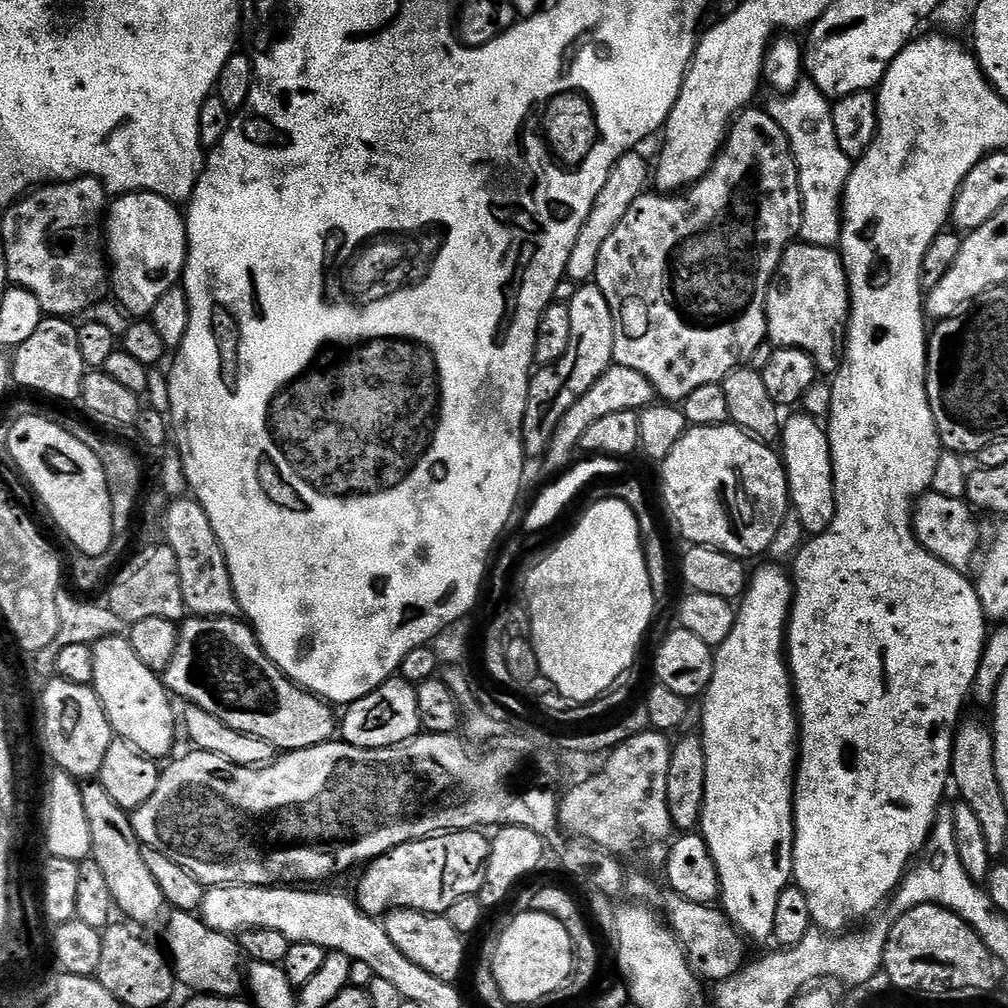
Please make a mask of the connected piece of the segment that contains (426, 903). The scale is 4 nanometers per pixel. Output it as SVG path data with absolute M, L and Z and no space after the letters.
M480 830L446 832L443 836L427 836L425 840L412 840L409 844L398 846L378 859L368 861L354 891L356 905L373 918L387 917L388 913L397 912L400 908L412 908L429 916L447 914L454 902L479 893L484 867L488 865L489 847L489 837Z

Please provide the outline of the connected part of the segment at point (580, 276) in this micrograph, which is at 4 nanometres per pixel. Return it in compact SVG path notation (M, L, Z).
M633 150L627 152L610 170L610 178L606 178L606 186L602 186L602 194L594 202L590 210L590 218L578 230L578 238L574 242L574 250L570 250L570 262L566 273L567 279L575 282L588 282L596 275L598 266L598 253L602 251L602 245L605 244L606 238L614 234L614 226L622 222L622 217L626 210L638 199L639 196L645 195L647 184L650 184L650 164L640 157L639 151Z

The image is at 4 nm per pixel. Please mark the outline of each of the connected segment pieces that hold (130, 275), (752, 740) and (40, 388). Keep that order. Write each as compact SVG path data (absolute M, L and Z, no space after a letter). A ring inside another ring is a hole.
M125 192L113 200L107 205L102 225L110 265L110 292L129 317L148 318L158 298L181 283L188 257L186 216L173 201L153 192Z
M774 566L778 568L760 568L757 572L751 573L748 587L744 589L744 595L740 597L738 601L738 607L736 608L736 621L734 626L730 630L730 634L726 638L726 642L722 642L719 648L714 652L714 674L712 675L712 681L708 687L707 692L704 693L702 701L704 703L704 717L701 722L702 739L704 741L704 753L706 754L706 794L704 795L704 805L700 811L700 823L698 825L699 835L704 837L706 846L710 850L710 854L714 858L714 866L718 872L718 878L720 879L720 897L719 903L722 905L722 911L729 920L732 921L733 927L740 933L741 937L752 940L766 940L766 942L772 940L772 931L774 930L774 906L778 906L778 898L782 894L784 888L789 887L790 881L793 879L792 875L792 847L794 846L794 822L792 821L792 798L794 795L794 777L796 774L796 761L798 759L798 709L794 703L794 685L792 677L790 675L790 669L786 659L786 629L788 627L788 618L792 611L792 593L794 591L793 581L786 573L780 569L780 566Z
M48 316L40 321L38 330L26 338L11 353L10 376L24 388L32 392L41 392L44 396L53 396L56 400L79 401L85 366L82 354L78 351L77 325L71 319Z

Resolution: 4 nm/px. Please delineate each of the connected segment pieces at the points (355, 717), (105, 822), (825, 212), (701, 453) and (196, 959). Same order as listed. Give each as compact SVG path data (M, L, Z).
M393 678L370 694L343 709L338 732L343 743L359 748L389 748L421 735L422 729L416 705L416 690L408 680Z
M88 782L81 787L82 807L86 810L86 822L90 822L90 842L92 843L91 859L98 862L106 882L110 885L112 903L133 925L156 924L165 919L166 905L162 890L158 890L146 862L142 862L142 845L134 834L132 817L119 808L106 794L106 786L98 782Z
M802 82L794 91L777 95L772 99L776 100L766 104L766 111L774 118L774 122L778 122L778 126L782 126L792 147L792 157L796 159L798 182L804 207L799 239L805 244L813 244L819 248L835 249L840 243L844 188L848 185L848 176L852 172L853 161L849 160L846 154L842 154L842 146L838 146L838 138L834 134L834 122L832 121L832 104L829 97L822 95L811 82Z
M729 422L722 426L706 426L705 428L689 427L682 438L678 438L678 446L670 450L670 454L659 465L660 468L660 488L664 491L664 504L668 507L668 512L672 515L674 523L680 527L680 532L692 546L703 546L705 548L716 548L719 552L725 552L731 556L749 558L748 556L760 556L769 551L774 536L778 528L782 525L782 520L790 509L788 498L788 479L784 469L784 461L781 453L775 447L769 446L763 440L757 440L754 436L749 436L747 432L737 428L735 424Z
M173 911L167 917L167 924L168 933L164 936L168 943L166 952L176 979L183 987L185 984L186 987L193 988L193 993L210 996L236 998L241 995L246 984L242 975L242 964L240 968L242 953L239 943L229 933L210 930L210 926L206 926L199 915L191 912Z

